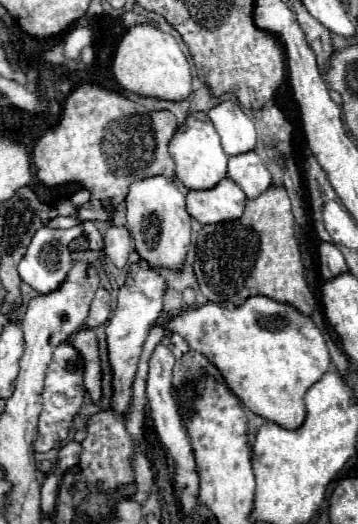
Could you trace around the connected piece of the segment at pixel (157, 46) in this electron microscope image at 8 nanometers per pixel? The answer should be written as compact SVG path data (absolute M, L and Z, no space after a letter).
M140 23L124 33L116 47L114 67L116 81L120 87L146 95L146 97L160 97L170 101L182 101L192 91L192 79L190 79L190 65L178 45L178 41L170 35L160 31L158 27L152 27L150 23Z

